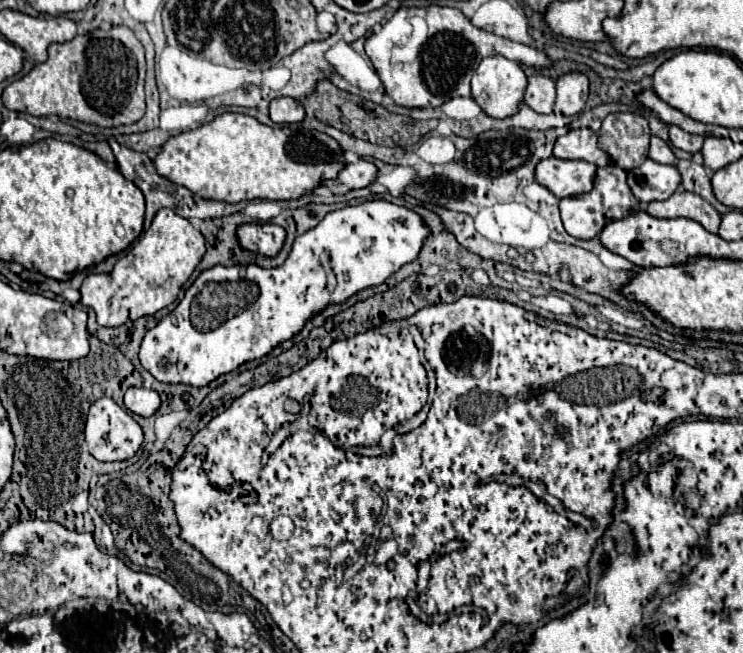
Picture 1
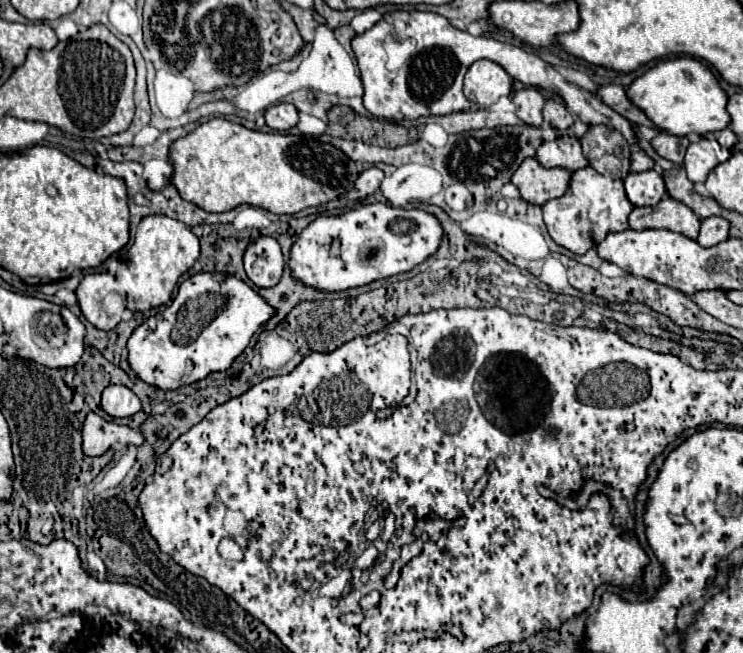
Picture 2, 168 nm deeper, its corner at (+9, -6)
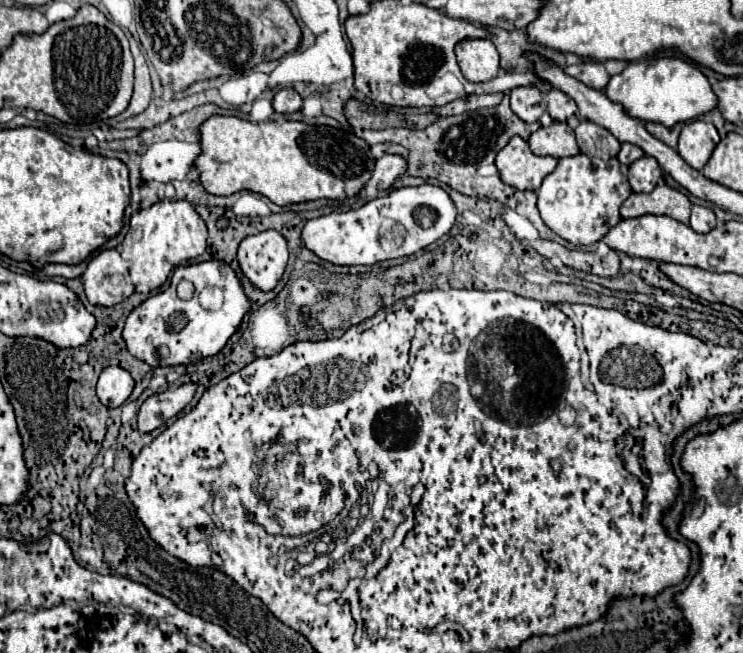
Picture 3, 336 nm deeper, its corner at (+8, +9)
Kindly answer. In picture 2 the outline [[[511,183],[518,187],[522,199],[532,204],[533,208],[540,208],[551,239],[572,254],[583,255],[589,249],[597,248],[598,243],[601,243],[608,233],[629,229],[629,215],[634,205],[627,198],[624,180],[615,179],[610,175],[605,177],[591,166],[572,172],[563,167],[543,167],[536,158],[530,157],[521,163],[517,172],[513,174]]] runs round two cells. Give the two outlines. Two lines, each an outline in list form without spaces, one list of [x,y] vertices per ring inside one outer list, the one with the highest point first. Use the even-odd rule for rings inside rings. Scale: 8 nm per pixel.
[[[530,157],[521,163],[513,174],[511,183],[518,187],[521,198],[533,208],[540,208],[551,199],[565,195],[573,172],[563,167],[543,167],[536,158]]]
[[[587,166],[574,171],[567,193],[547,201],[540,207],[540,212],[551,239],[572,254],[583,255],[589,249],[597,248],[608,233],[629,229],[629,215],[633,208],[624,189],[624,180],[610,175],[605,177]]]

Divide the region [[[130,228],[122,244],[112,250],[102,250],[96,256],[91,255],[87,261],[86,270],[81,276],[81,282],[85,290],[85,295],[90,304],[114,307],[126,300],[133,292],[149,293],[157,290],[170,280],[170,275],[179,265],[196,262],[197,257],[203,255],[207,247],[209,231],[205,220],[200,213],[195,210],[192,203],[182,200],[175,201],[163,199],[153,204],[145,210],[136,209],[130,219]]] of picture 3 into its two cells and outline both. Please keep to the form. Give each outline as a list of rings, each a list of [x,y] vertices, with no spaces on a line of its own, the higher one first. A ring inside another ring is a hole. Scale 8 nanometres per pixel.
[[[163,199],[145,210],[136,209],[129,224],[128,233],[116,250],[128,264],[128,274],[138,293],[149,293],[162,287],[175,268],[196,262],[207,247],[207,224],[194,205],[186,200]]]
[[[116,249],[102,250],[87,261],[80,280],[92,305],[114,307],[135,292],[129,266]]]

